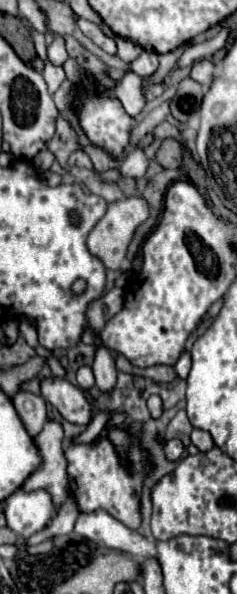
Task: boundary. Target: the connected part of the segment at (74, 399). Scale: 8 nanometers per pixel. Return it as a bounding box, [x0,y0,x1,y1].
[42,377,92,425]

